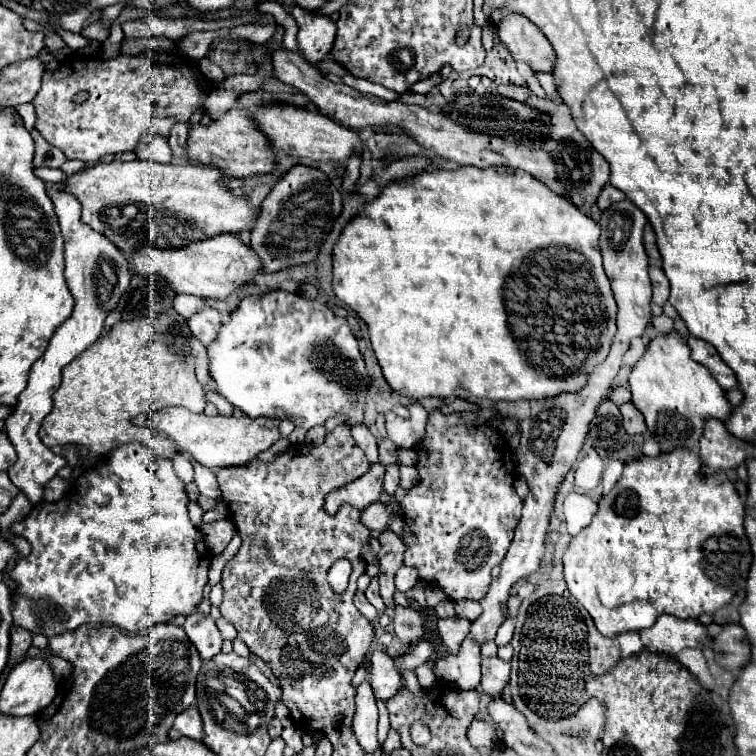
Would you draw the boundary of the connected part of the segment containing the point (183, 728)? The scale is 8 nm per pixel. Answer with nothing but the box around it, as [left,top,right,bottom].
[173,705,203,741]

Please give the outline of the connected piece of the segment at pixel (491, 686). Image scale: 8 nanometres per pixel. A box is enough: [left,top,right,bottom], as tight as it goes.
[481,657,509,697]

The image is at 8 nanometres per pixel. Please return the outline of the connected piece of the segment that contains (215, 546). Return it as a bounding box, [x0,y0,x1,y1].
[201,519,235,555]

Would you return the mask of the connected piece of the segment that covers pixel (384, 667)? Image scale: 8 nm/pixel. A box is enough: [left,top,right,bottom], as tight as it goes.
[369,651,401,701]

